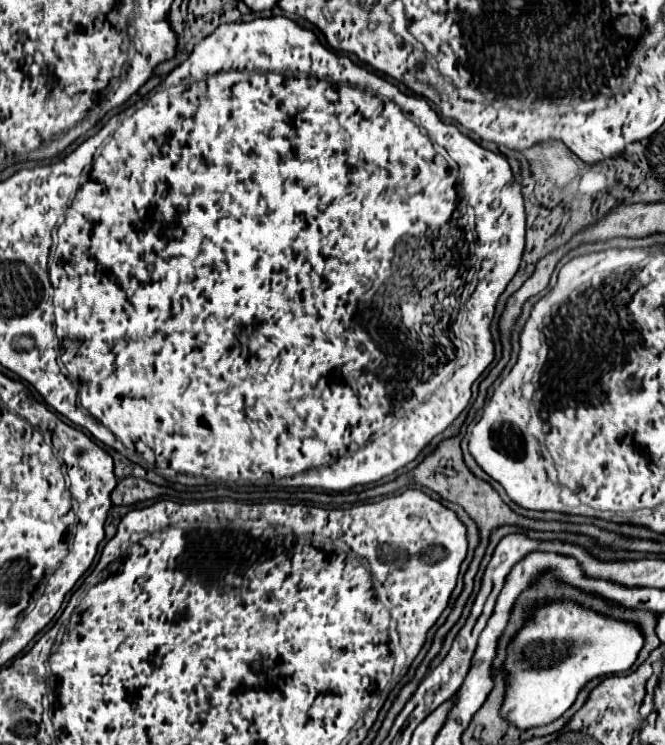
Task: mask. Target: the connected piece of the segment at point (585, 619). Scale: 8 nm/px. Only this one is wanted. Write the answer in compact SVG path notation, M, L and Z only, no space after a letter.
M569 601L541 605L509 647L505 659L509 687L501 715L517 727L527 729L551 723L551 719L557 719L573 705L587 681L605 673L627 671L635 663L641 647L643 635L633 623L607 619Z

